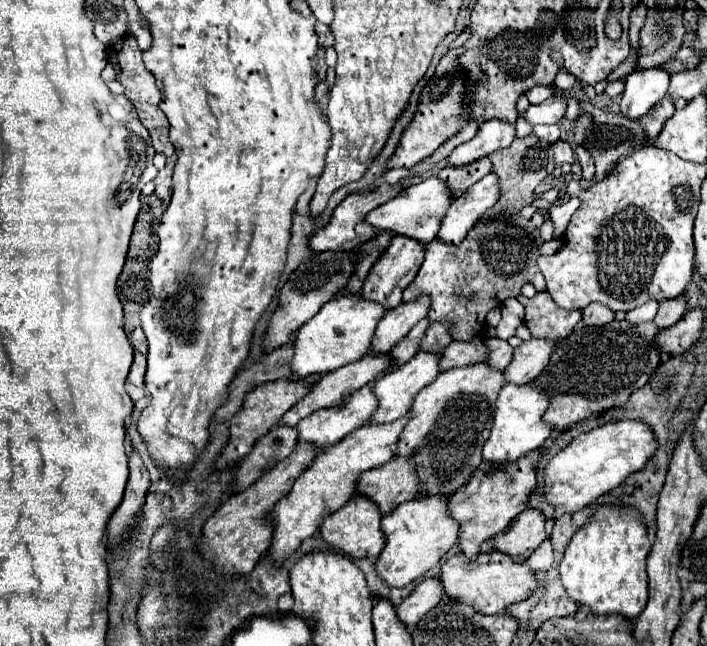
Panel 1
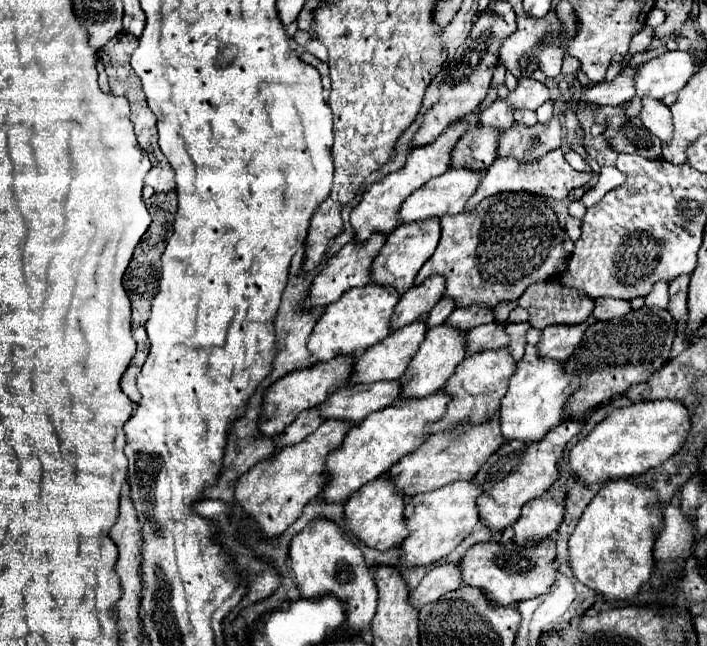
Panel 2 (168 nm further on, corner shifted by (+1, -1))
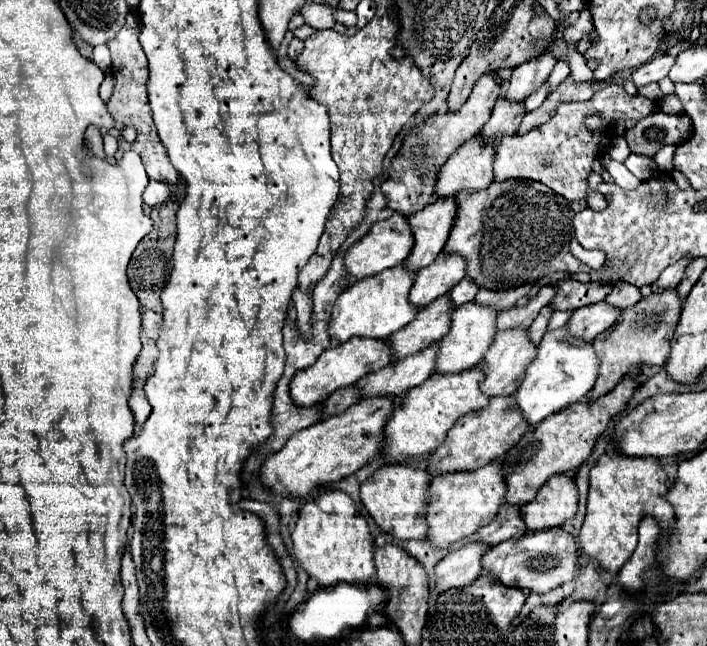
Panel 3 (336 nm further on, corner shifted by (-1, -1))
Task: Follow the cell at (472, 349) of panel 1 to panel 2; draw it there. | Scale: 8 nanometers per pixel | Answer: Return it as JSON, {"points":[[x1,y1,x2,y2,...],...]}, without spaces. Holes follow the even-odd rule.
{"points":[[481,324,465,334,465,344,467,354,477,354,481,350,497,350,501,346,505,348,509,344,509,336,505,334,505,324]]}

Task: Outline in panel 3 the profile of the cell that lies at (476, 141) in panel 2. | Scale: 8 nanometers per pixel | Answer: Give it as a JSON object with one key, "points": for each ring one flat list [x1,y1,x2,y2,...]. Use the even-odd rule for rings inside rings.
{"points":[[499,98,489,122,483,126,483,134,491,136,495,140,501,140,503,136,515,134,519,130,519,122,527,114,523,102,507,102,507,98]]}

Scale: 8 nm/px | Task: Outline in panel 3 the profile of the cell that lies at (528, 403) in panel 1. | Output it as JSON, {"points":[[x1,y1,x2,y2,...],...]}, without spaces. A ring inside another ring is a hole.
{"points":[[557,328,545,332,541,344,537,346,537,358,527,368,527,374,515,392,517,404,531,426,537,426,547,416,559,412,561,408,585,400,591,392,595,378,599,374,599,356,593,350,591,340,581,340,569,334,569,330]]}

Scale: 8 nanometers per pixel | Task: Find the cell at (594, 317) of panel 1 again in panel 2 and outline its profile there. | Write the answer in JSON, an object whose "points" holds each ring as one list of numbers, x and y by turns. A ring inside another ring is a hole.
{"points":[[597,298,593,308,593,318,609,320,609,318,623,318,631,310,629,302,617,298]]}

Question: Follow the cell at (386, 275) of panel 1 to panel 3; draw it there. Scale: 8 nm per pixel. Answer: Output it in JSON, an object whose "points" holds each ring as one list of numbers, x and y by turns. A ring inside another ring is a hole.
{"points":[[443,198,443,202,431,202,419,214,409,218,415,246,405,266,411,270,421,270,429,266,435,256,443,250,447,234,455,222,455,198]]}

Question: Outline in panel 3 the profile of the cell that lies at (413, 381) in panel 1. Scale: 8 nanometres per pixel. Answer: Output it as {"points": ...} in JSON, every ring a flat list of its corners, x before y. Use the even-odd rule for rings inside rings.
{"points":[[467,302,459,306,453,312,453,324,451,330,445,338,437,342,439,346,439,356,437,356,437,372,447,374,447,372,459,372,477,366,483,362,483,354,489,350,491,342,495,340,495,320,497,320,497,310,493,306,483,306,479,302]]}

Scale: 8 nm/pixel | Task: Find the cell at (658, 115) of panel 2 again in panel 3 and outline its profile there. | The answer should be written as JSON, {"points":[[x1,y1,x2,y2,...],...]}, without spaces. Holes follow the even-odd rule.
{"points":[[669,144,669,146,663,146,663,148,655,154,655,162,659,164,659,170,661,170,661,172,665,172,665,174,669,174,669,172,671,172,671,160,673,160,675,148,677,148,677,146]]}

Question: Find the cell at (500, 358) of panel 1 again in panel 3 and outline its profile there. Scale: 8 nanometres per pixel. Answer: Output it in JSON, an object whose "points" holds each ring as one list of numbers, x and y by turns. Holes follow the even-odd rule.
{"points":[[545,306,545,308,539,312,539,316,535,318,535,322,529,326,529,336,531,336,531,342,533,342,533,344,539,344,539,342,541,342,543,334,547,332,547,324,549,324,551,316,553,316,551,306]]}

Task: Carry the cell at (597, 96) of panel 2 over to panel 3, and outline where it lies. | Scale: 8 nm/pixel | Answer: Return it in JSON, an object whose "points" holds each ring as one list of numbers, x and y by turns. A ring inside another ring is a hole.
{"points":[[655,56,651,62,639,66,637,70,633,70,631,78,633,78,635,86,641,88,649,82,659,82,661,78,665,78,673,64,675,64,675,56]]}

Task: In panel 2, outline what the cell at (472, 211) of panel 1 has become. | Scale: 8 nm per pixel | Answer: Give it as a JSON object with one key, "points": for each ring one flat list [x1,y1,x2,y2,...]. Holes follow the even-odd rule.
{"points":[[557,150,545,154,541,160,533,162,533,164,521,164,513,158,497,158,491,164,491,168,485,170,477,192,465,204,465,212,473,212,483,198,489,198,489,196,495,196,495,194,501,194,501,192,521,192,523,190,523,192,529,192,529,194,543,194,543,196,553,196,555,200,563,200,573,188,581,188,589,180,591,180,591,174,573,170,567,164,563,152,557,152]]}

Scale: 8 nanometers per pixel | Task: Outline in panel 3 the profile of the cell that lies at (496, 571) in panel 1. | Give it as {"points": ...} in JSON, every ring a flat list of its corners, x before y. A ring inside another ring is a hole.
{"points":[[549,528,549,530,527,532,519,538,511,538,497,546,491,546,483,556,481,564,483,564,483,570,499,578,505,586,541,594,565,582,571,582,577,572,577,564,579,564,577,558,579,558,579,550,577,550,575,538,563,528]]}

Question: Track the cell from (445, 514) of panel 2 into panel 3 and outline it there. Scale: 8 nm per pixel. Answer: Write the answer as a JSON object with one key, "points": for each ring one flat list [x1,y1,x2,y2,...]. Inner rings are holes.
{"points":[[491,462,477,470,439,474,433,478,429,492,431,500,427,508,427,524,429,524,427,538,435,548,447,548,457,540,471,536,481,526,489,524,491,518,497,516,507,494,503,464]]}

